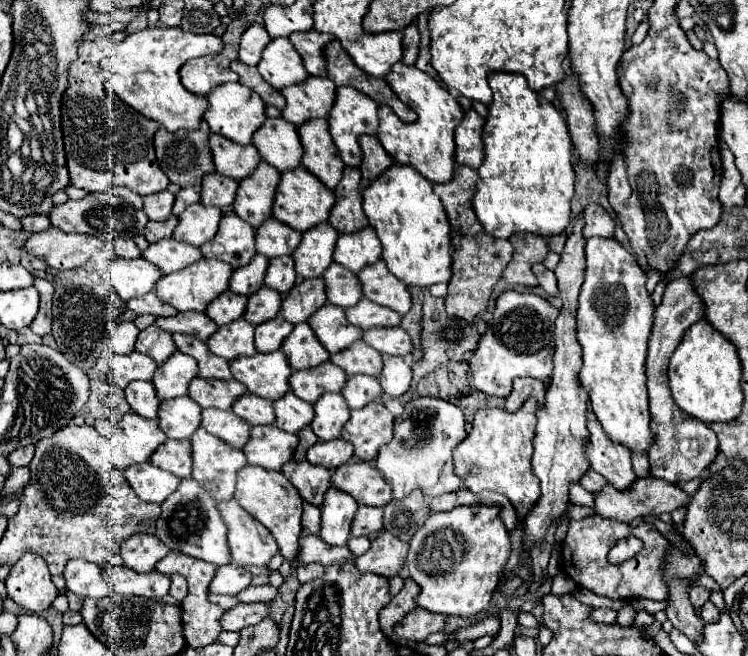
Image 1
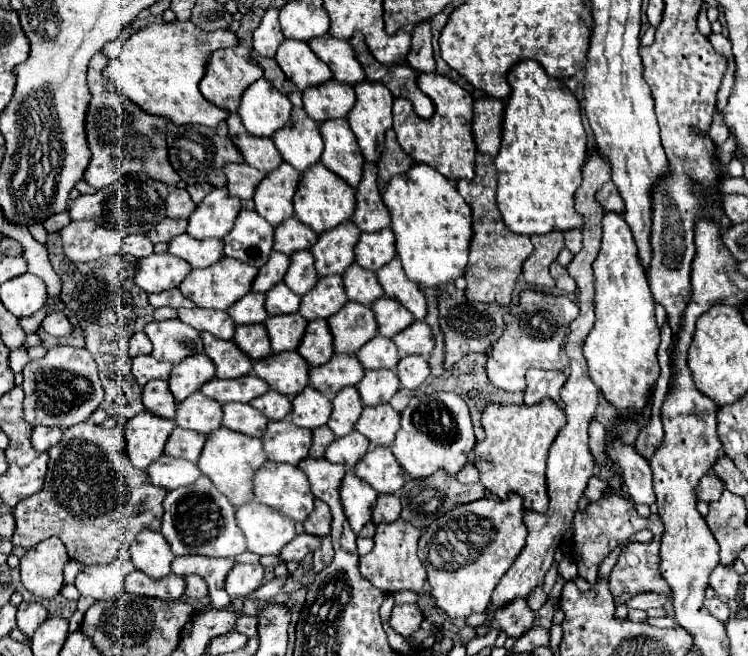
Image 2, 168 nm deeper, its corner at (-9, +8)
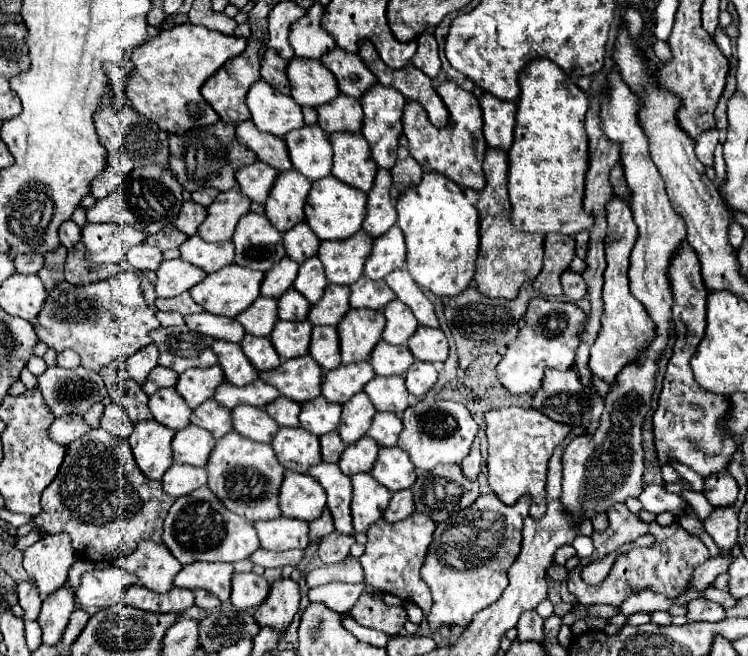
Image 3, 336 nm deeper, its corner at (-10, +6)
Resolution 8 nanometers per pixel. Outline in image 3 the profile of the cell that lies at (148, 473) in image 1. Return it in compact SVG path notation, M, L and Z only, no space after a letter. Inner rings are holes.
M172 464L162 476L164 492L172 498L186 496L206 484L206 470L190 464Z

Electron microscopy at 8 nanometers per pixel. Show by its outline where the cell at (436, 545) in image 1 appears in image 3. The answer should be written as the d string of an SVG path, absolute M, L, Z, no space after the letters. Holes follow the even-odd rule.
M494 492L440 522L434 542L422 566L422 580L432 590L432 610L428 626L438 632L442 626L468 626L472 616L500 598L508 586L508 568L514 564L522 546L522 522L528 516L530 498L522 496L516 504L506 506Z

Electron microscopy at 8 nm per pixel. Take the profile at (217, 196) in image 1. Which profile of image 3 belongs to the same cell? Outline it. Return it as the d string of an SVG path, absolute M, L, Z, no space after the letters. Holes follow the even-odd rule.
M256 162L256 164L240 168L238 174L236 174L236 180L238 180L240 190L252 202L264 204L268 194L270 194L270 188L274 186L276 176L278 176L276 168L272 168L272 166L264 164L264 162Z

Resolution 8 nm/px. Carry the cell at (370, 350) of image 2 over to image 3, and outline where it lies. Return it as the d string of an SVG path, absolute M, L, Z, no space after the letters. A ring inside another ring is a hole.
M380 340L380 346L372 352L370 364L380 376L392 376L392 374L404 374L414 362L412 352L408 346L392 346L384 340Z

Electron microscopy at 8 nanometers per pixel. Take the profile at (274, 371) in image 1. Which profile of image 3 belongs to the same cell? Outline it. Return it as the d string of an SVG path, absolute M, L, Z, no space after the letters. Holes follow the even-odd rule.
M312 356L284 360L276 370L264 372L260 378L278 388L282 396L300 404L320 396L322 370Z

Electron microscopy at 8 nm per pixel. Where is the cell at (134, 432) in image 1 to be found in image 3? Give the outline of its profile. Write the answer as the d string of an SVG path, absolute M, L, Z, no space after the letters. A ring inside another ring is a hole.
M144 420L144 422L134 424L134 432L130 434L130 446L132 446L132 452L134 452L134 458L136 458L138 468L148 478L160 480L162 474L172 466L172 448L170 448L170 442L172 442L174 434L176 434L174 430L162 426L156 420Z

